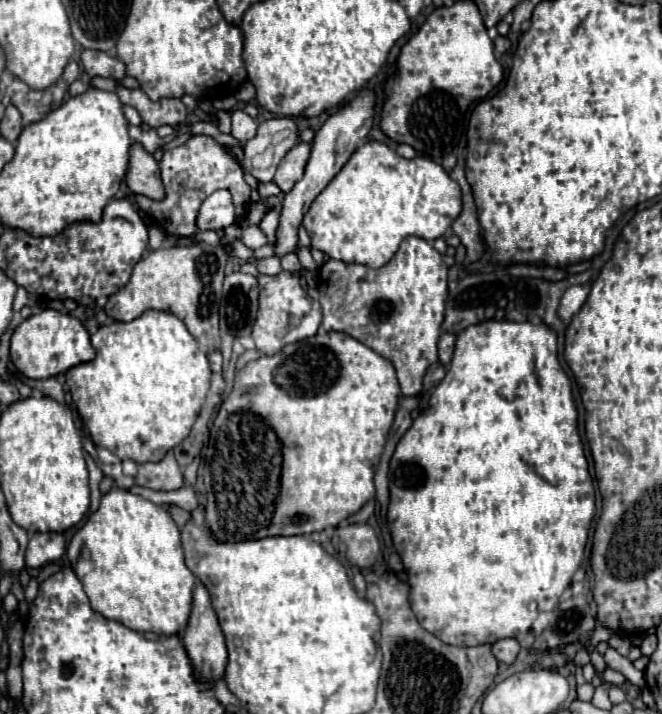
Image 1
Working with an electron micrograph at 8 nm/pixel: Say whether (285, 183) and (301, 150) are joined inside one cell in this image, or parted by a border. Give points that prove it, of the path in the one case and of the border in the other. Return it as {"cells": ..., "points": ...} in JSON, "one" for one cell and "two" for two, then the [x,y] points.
{"cells":"one","points":[[289,167]]}

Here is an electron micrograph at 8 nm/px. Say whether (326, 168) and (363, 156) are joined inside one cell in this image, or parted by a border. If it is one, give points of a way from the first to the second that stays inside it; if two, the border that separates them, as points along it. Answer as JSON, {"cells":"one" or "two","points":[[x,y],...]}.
{"cells":"two","points":[[303,218],[311,204],[313,204],[313,200],[321,194],[327,187],[327,184],[339,173],[339,170],[347,163],[351,154],[367,140]]}

